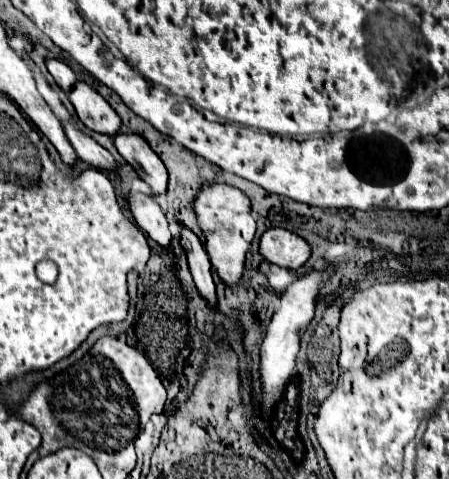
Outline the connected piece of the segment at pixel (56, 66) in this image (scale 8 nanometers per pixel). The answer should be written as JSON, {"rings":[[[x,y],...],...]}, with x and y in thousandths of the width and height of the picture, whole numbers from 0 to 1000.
{"rings":[[[111,123],[111,127],[102,127],[102,140],[107,140],[111,157],[120,161],[120,169],[129,173],[129,182],[134,182],[138,190],[156,194],[156,190],[165,186],[165,177],[169,177],[169,169],[174,169],[174,165],[169,165],[165,148],[160,148],[147,132],[125,127],[125,123]]]}

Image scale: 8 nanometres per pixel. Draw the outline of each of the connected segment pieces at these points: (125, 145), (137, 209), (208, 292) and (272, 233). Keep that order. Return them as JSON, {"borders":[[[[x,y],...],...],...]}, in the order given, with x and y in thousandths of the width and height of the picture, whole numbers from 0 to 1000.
{"borders":[[[[267,278],[267,282],[258,282],[254,303],[258,303],[263,319],[276,328],[276,336],[303,357],[303,365],[321,382],[330,382],[330,390],[339,399],[334,407],[343,415],[370,399],[370,390],[374,390],[370,349],[365,349],[361,332],[330,307],[330,299],[321,299],[321,290],[312,290],[307,282]]],[[[316,403],[290,407],[285,420],[290,420],[290,436],[294,436],[298,457],[312,470],[312,478],[339,503],[347,503],[361,520],[374,520],[374,511],[383,503],[383,486],[374,478],[374,461],[370,461],[356,428],[343,415],[330,415],[330,407],[316,407]]],[[[405,478],[405,495],[401,507],[419,532],[419,553],[423,553],[423,570],[428,582],[437,591],[437,603],[445,612],[445,620],[459,628],[459,637],[468,645],[486,645],[486,624],[481,624],[481,599],[472,587],[472,553],[463,541],[463,528],[454,524],[454,511],[445,507],[445,499],[419,482]]],[[[619,474],[597,478],[579,495],[575,524],[597,549],[633,562],[668,562],[690,537],[690,516],[673,495]]]]}

